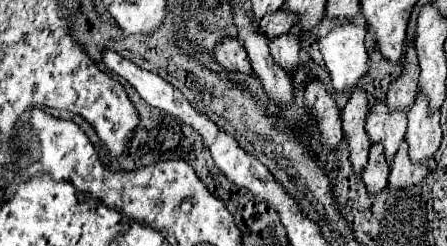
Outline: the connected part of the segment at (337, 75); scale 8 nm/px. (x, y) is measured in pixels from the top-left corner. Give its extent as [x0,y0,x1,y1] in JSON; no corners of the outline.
[319,23,369,93]

